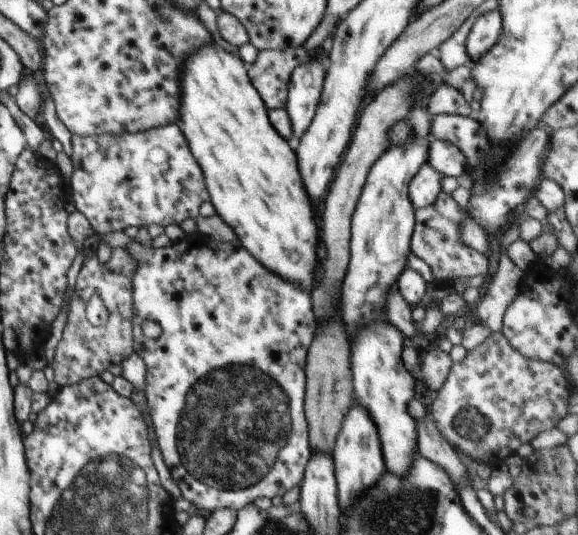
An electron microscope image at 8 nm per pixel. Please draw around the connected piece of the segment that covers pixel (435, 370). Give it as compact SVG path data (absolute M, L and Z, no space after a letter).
M437 348L427 352L421 365L421 380L435 394L442 389L454 363L450 354Z

